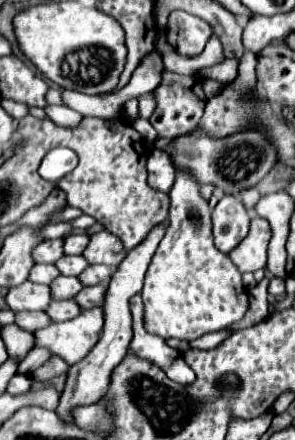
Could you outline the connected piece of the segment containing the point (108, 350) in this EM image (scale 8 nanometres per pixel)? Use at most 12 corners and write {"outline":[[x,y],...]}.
{"outline":[[165,222],[111,276],[99,342],[69,368],[57,410],[95,404],[133,338],[129,300],[141,292]]}

